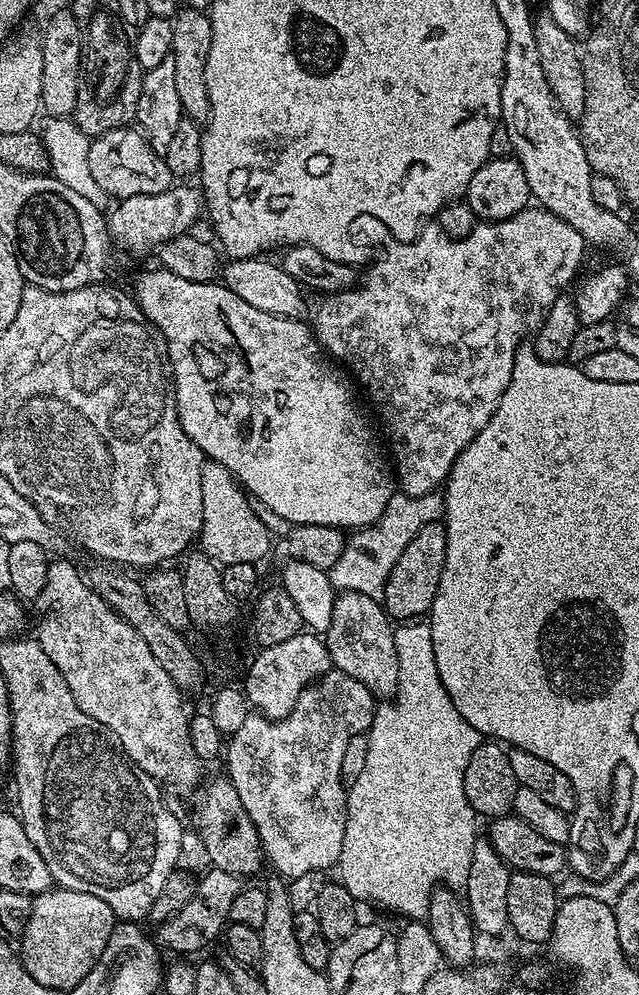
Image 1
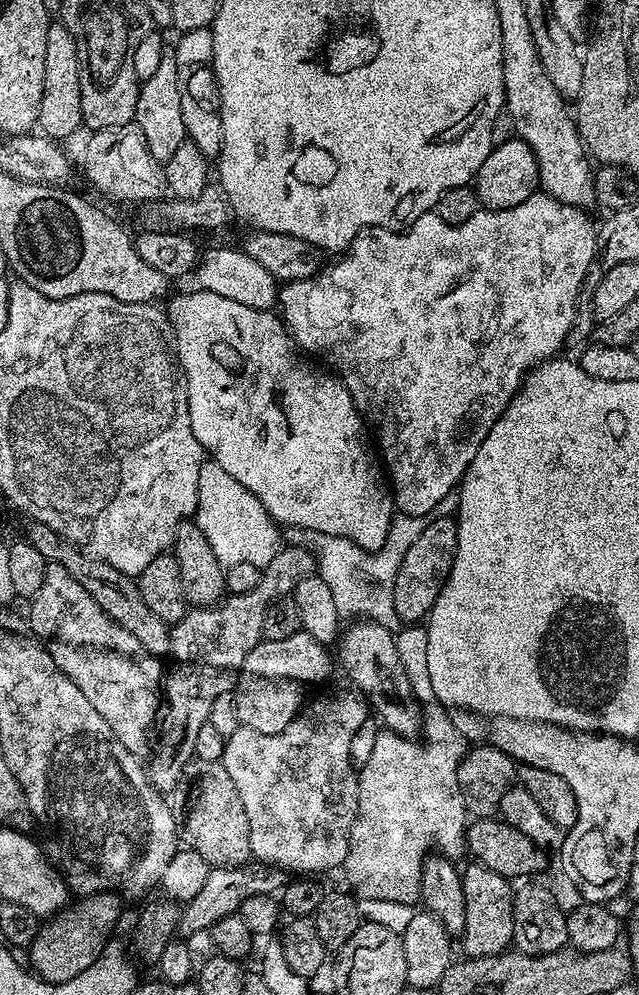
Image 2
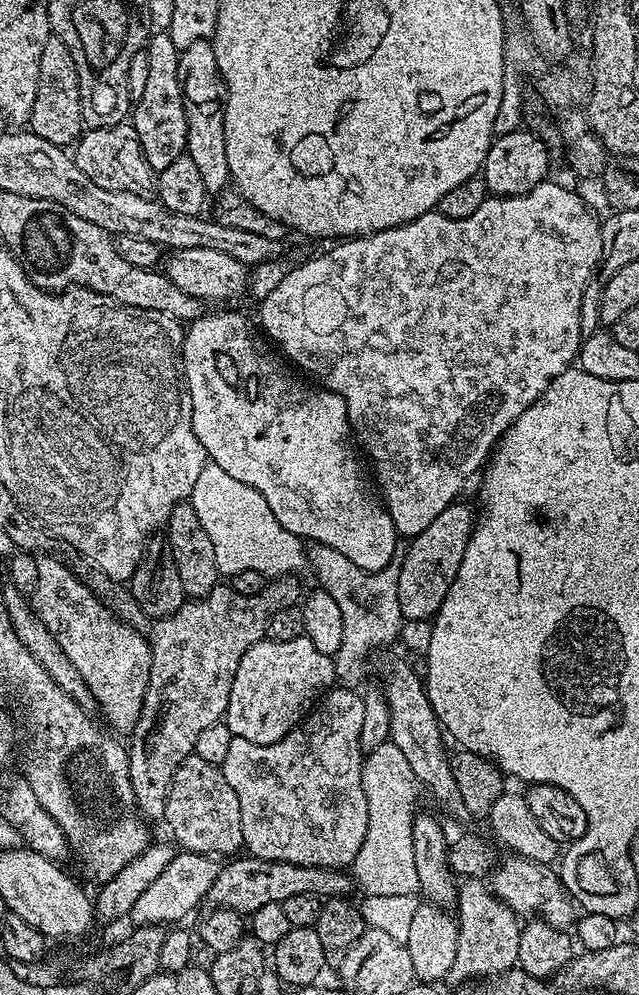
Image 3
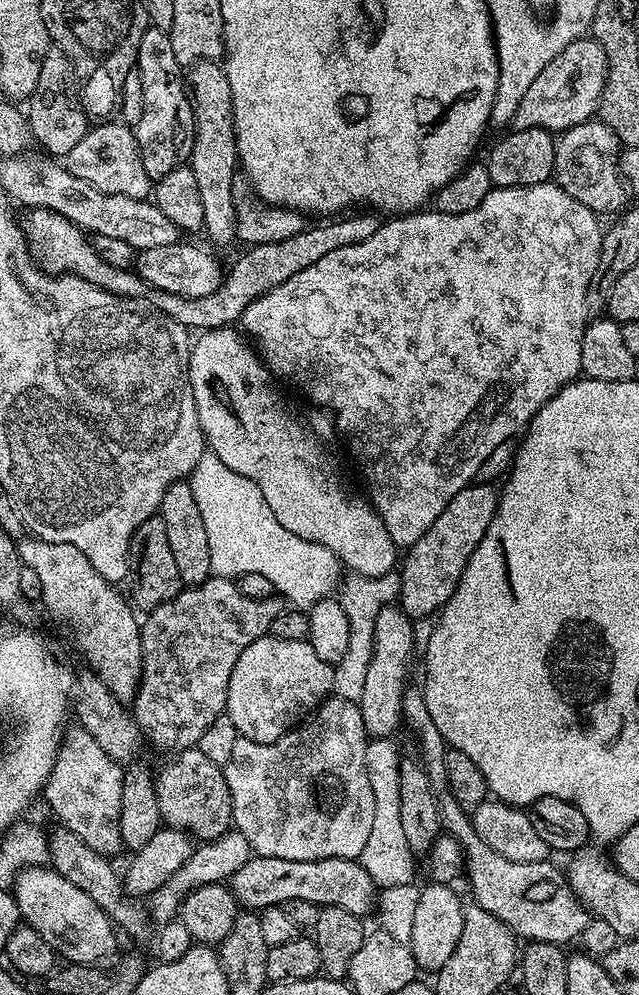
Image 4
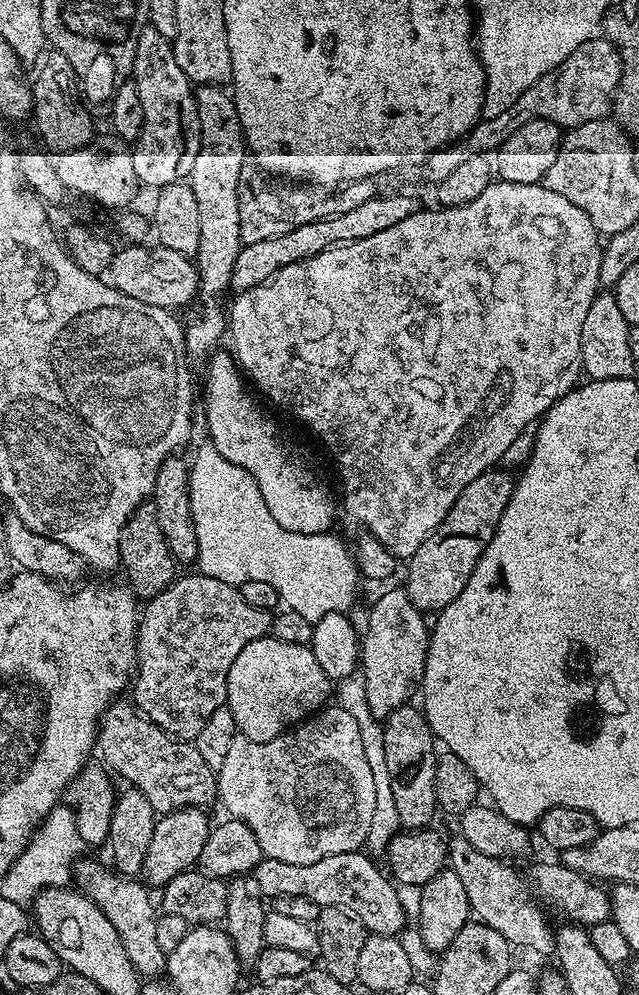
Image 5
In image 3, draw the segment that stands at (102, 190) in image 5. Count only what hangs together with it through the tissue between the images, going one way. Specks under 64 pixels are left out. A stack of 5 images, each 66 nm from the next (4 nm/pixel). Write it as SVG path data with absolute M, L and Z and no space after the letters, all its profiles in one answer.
M131 123L115 124L112 128L88 128L74 145L74 159L78 170L82 170L90 182L98 182L98 186L106 190L126 190L146 196L157 187L158 174L150 162L146 162Z

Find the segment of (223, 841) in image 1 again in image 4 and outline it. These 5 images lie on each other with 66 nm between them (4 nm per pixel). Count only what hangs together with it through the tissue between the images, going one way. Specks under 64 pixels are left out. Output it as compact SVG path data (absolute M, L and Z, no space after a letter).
M184 746L173 760L165 762L160 773L155 773L154 779L160 818L167 827L187 832L200 842L217 839L233 827L230 790L226 786L224 769L210 762L199 747Z

